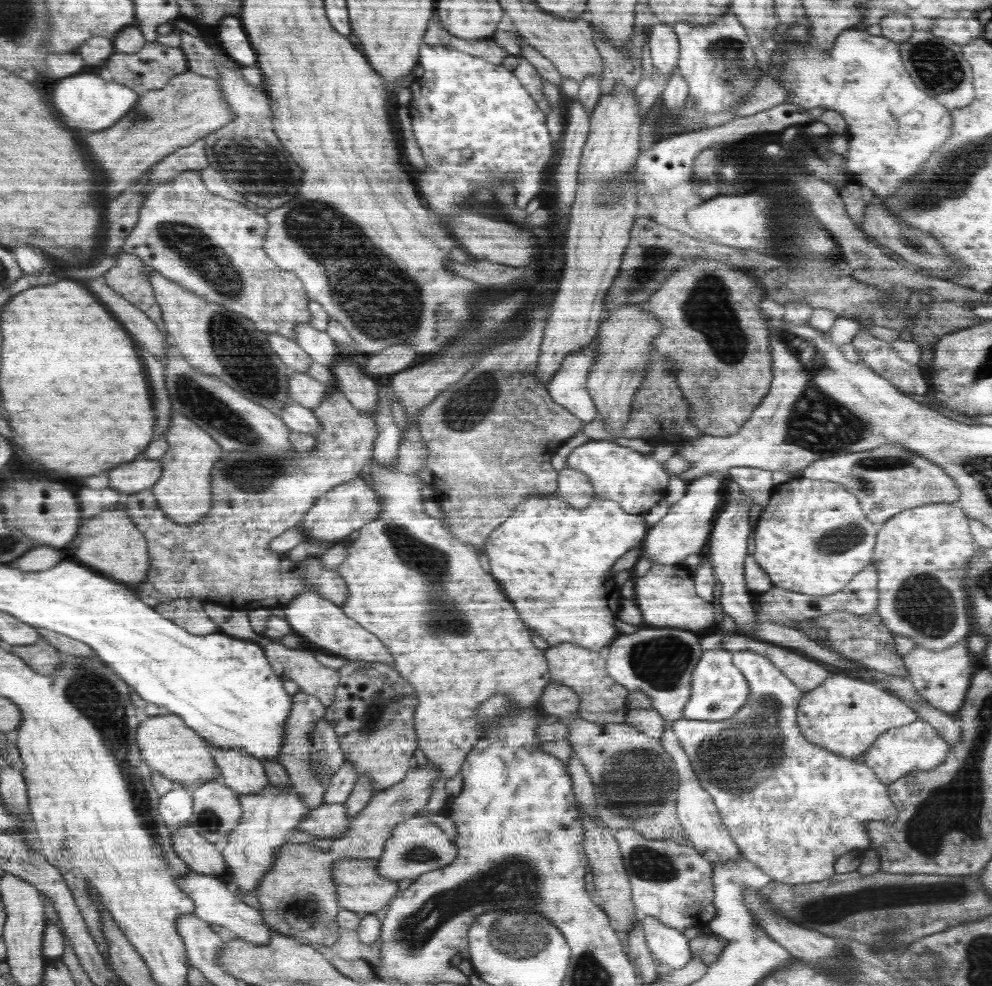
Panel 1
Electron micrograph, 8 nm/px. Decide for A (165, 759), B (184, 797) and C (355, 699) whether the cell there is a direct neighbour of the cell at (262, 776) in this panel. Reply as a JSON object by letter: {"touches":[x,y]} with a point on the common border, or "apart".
{"A":{"touches":[218,767]},"B":"apart","C":"apart"}

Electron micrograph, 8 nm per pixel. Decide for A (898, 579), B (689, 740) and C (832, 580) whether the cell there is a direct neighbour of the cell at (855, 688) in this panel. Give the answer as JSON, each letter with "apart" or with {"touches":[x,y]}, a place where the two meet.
{"A":"apart","B":{"touches":[813,742]},"C":"apart"}

